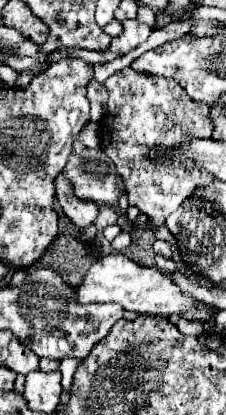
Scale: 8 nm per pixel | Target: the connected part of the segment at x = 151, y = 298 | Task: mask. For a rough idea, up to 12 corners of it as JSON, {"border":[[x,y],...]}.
{"border":[[123,254],[93,262],[77,302],[205,322],[207,308]]}

